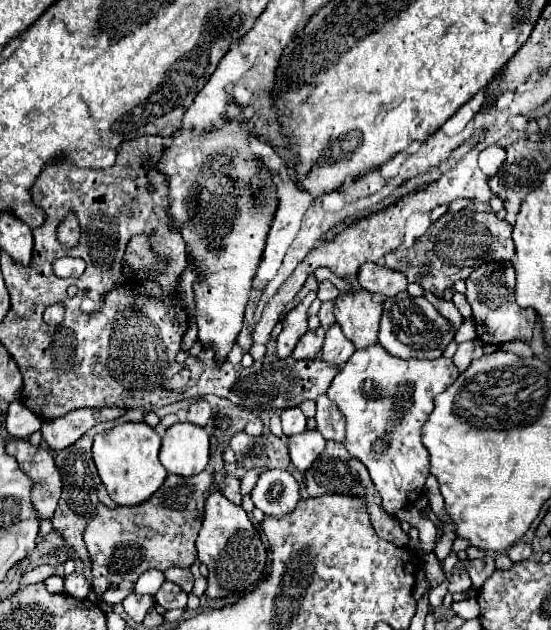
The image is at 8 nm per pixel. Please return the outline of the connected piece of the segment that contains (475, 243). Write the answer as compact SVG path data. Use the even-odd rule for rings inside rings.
M446 212L438 218L424 236L420 236L410 248L394 250L386 254L386 266L400 270L406 274L408 282L420 284L424 290L430 290L438 298L442 298L444 290L454 286L456 280L466 280L476 266L490 260L512 260L514 258L514 242L512 242L512 226L506 220L500 220L494 212ZM420 264L430 266L428 276L420 276Z

